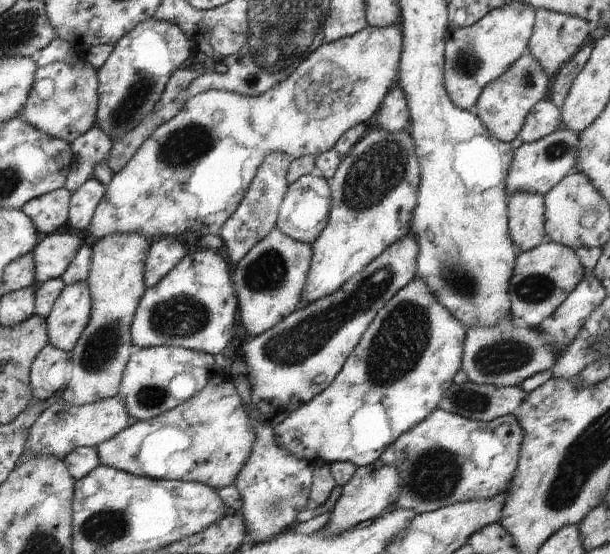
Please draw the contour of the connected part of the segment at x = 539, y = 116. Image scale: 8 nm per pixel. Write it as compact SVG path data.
M547 97L531 108L519 136L523 143L532 143L562 127L561 112Z

